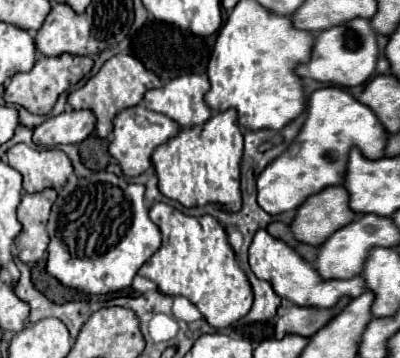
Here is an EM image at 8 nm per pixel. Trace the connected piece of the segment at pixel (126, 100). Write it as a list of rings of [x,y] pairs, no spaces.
[[[120,53],[120,55],[114,55],[112,59],[108,59],[102,65],[102,69],[94,77],[90,77],[86,81],[84,87],[72,91],[68,95],[68,103],[74,109],[90,109],[90,111],[94,111],[94,115],[98,119],[96,121],[98,137],[108,137],[114,131],[114,117],[120,111],[142,103],[146,89],[152,89],[152,87],[162,87],[162,81],[158,79],[158,75],[148,71],[136,57]]]

